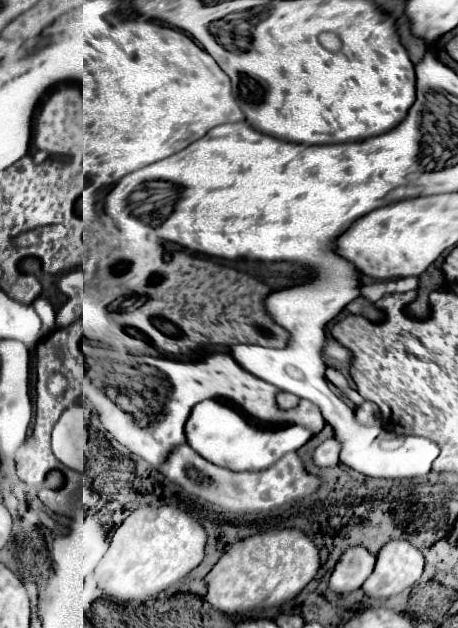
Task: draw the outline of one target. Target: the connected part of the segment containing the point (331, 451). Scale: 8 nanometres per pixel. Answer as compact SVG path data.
M335 437L327 439L327 441L321 443L321 447L317 447L315 453L313 453L315 465L319 465L319 467L337 465L337 463L339 463L339 449L341 449L341 443L339 443Z

